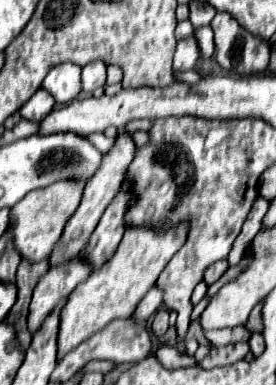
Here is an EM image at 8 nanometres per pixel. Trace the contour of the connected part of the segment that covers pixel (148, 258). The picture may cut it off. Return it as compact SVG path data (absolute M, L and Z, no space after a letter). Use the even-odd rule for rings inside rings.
M180 224L176 228L166 230L156 236L150 228L126 228L124 238L116 250L116 254L96 272L90 274L86 282L76 286L68 296L62 312L60 312L60 330L58 330L58 362L82 344L86 338L100 332L112 320L132 316L138 302L146 296L146 292L154 286L160 272L166 268L170 258L178 252L186 238L186 226Z

